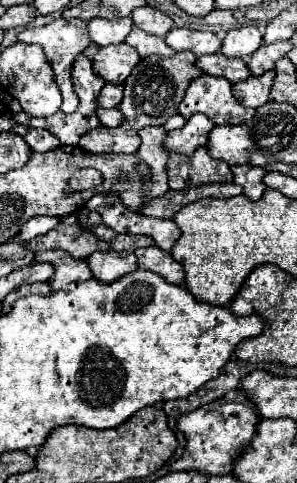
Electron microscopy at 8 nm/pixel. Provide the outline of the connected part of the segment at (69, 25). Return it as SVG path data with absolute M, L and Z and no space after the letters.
M57 19L49 25L43 25L43 27L31 27L31 29L25 29L17 35L17 39L21 43L37 43L43 47L51 67L53 67L53 73L55 73L55 83L63 95L63 103L61 103L61 113L73 113L79 105L79 99L73 91L73 85L71 85L71 65L75 61L75 57L79 53L83 53L87 49L87 45L91 43L89 39L89 31L87 31L87 23L85 21L79 21L79 19Z

